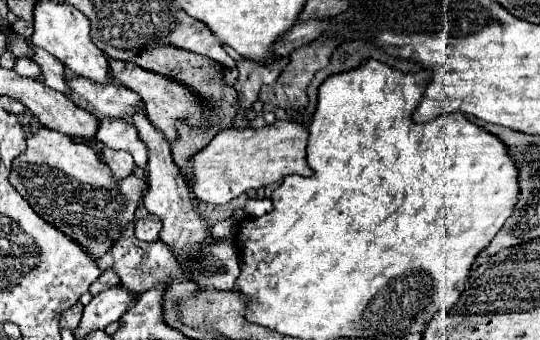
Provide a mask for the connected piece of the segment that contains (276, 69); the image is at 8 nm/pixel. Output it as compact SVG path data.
M232 53L232 57L238 63L240 77L234 85L238 91L238 115L236 115L236 129L246 129L246 109L252 107L252 103L258 99L258 91L264 83L274 83L278 79L278 73L284 69L284 59L274 61L272 65L260 65L256 61L250 61L248 57L242 57L238 53Z

